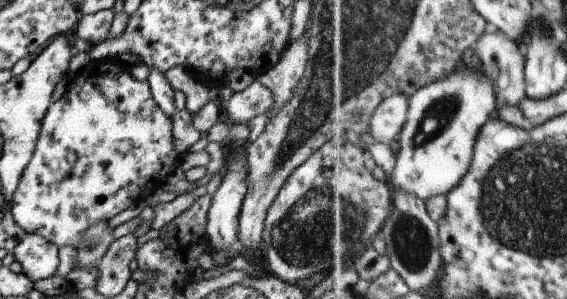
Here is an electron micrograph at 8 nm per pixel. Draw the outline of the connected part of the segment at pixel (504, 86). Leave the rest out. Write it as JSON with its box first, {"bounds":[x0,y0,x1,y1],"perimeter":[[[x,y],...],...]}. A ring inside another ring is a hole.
{"bounds":[473,27,527,113],"perimeter":[[[494,27],[484,33],[484,36],[474,45],[473,50],[480,58],[487,77],[491,77],[496,83],[497,101],[500,102],[497,112],[499,113],[503,107],[519,106],[519,103],[527,95],[527,83],[525,83],[526,55],[519,43],[509,38],[501,29]]]}

